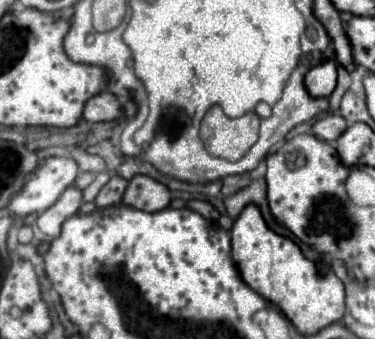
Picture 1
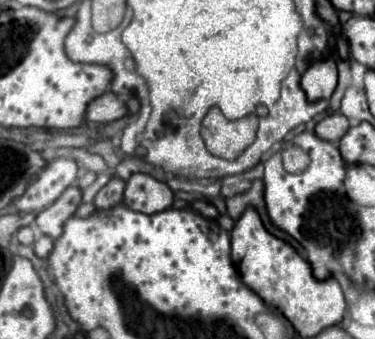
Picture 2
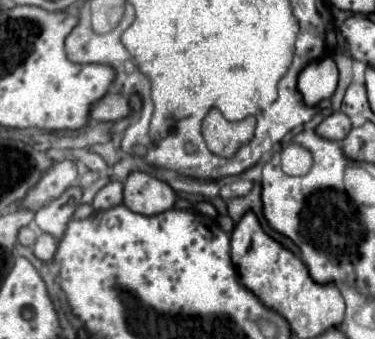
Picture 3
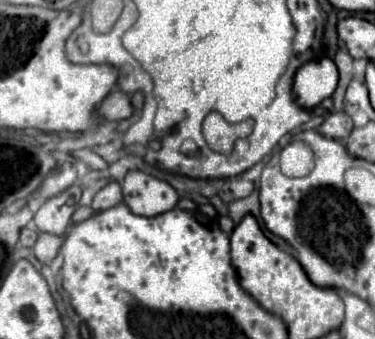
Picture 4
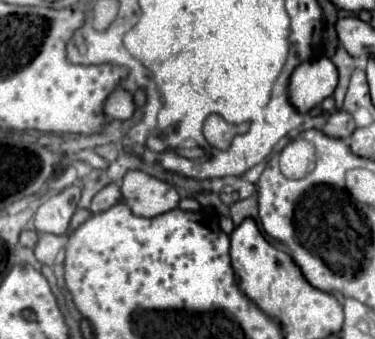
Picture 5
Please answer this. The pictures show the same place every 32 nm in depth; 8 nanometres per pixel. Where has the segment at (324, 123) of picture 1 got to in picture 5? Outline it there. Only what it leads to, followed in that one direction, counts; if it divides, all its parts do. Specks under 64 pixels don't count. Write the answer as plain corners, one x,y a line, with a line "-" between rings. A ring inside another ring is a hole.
338,110
338,112
332,112
330,118
326,120
326,124
322,126
322,132
332,136
332,138
340,138
340,140
348,140
354,132
356,124
352,120
352,116
344,110

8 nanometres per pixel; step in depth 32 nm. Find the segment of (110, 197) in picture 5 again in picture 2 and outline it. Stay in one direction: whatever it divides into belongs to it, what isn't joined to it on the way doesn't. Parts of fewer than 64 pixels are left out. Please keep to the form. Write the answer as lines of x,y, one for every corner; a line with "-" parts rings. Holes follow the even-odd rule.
112,176
112,180
96,194
94,206
96,208
112,208
112,206
120,204
124,198
124,188
126,188
126,182
118,176

